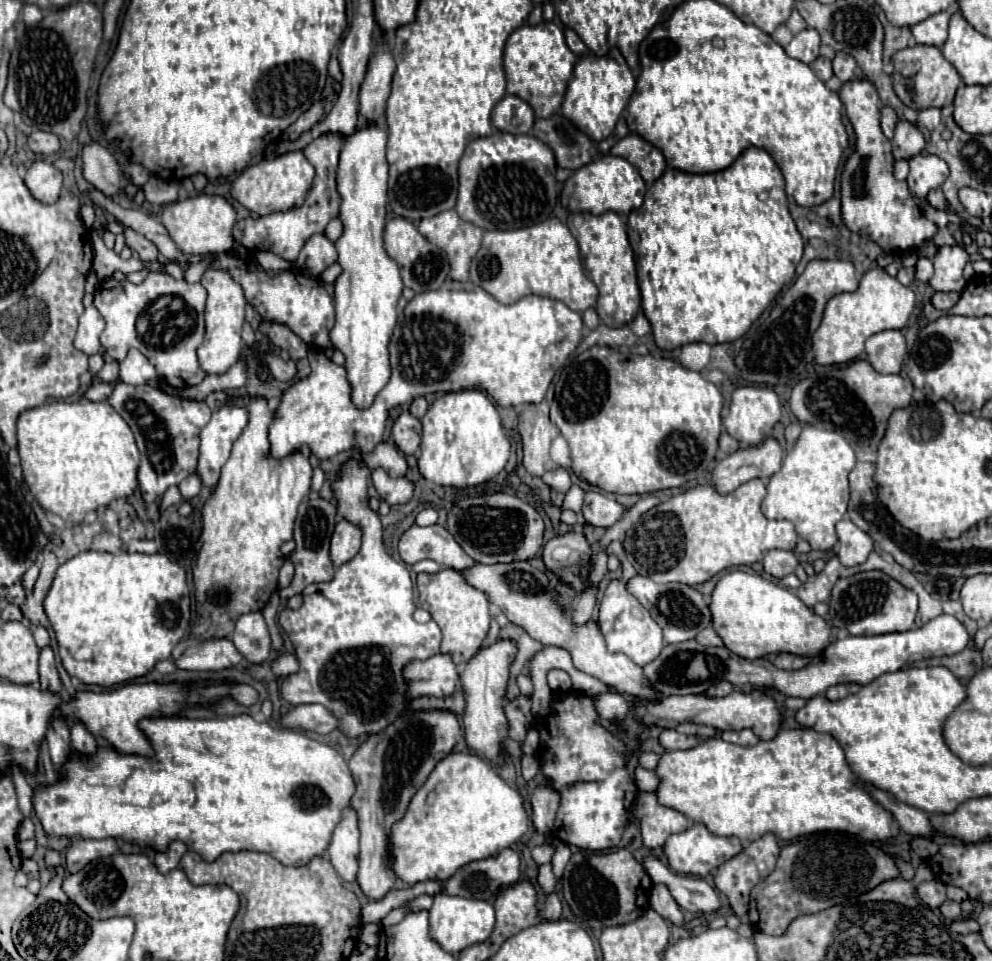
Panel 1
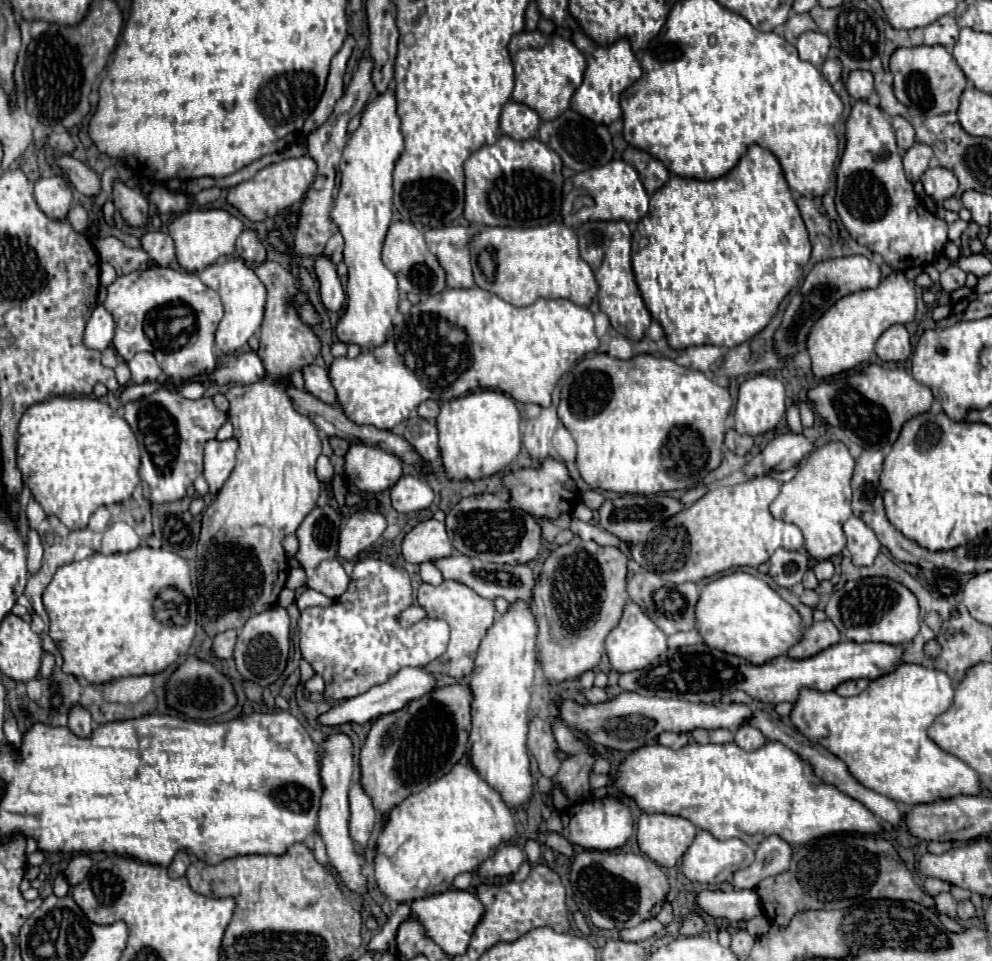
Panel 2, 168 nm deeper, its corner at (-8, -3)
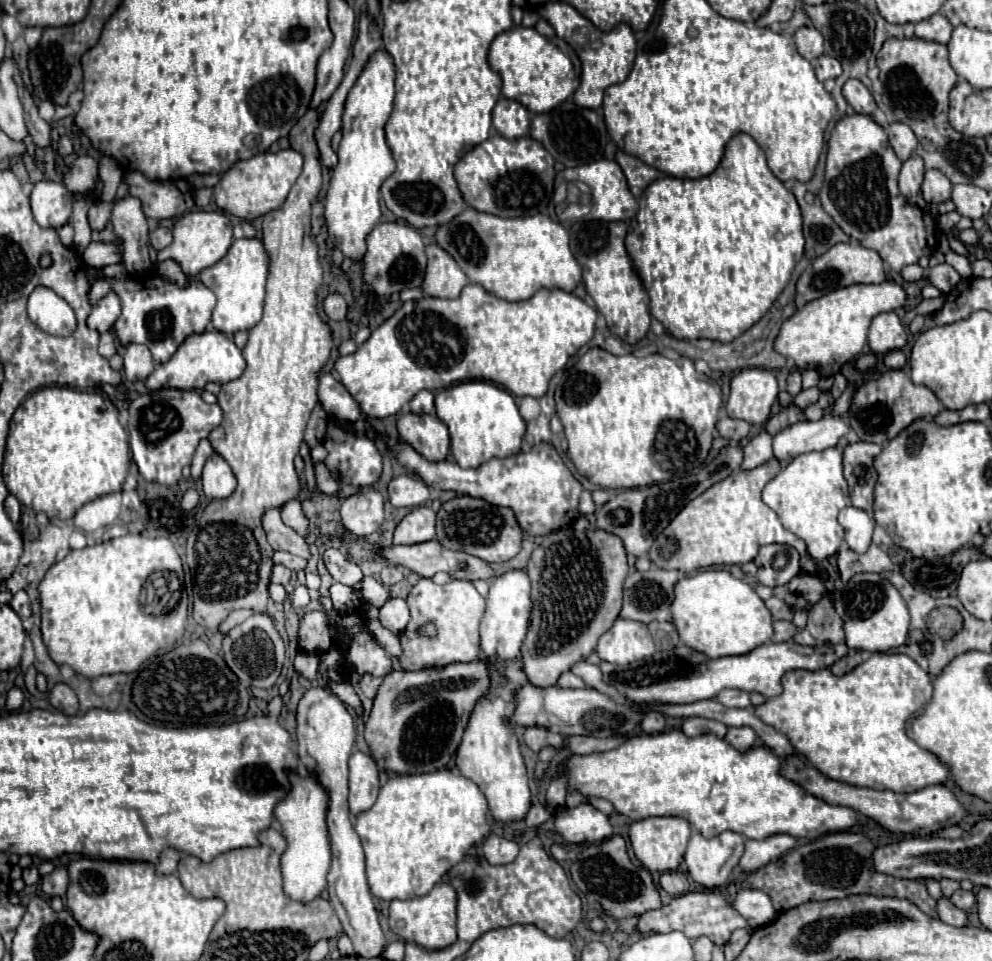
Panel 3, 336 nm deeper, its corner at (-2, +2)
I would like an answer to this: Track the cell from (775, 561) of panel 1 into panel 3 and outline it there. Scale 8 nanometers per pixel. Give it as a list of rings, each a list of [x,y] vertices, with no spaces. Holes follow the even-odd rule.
[[[786,544],[760,546],[754,564],[758,566],[758,582],[772,588],[778,584],[788,584],[800,572],[798,552]]]

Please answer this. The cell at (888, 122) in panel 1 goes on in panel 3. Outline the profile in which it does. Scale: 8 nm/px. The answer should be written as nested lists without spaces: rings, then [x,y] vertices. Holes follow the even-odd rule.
[[[896,122],[896,124],[890,124],[890,126],[886,128],[886,134],[888,134],[890,146],[892,146],[892,150],[896,152],[896,156],[898,156],[902,162],[908,160],[908,158],[912,156],[914,148],[916,148],[916,144],[918,144],[918,140],[916,140],[914,132],[910,130],[910,126]]]

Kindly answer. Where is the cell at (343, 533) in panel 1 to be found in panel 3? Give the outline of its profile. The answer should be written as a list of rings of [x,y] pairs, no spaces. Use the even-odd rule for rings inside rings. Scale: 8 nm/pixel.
[[[374,488],[356,492],[344,500],[340,514],[344,526],[352,534],[356,536],[372,534],[384,520],[384,498]]]

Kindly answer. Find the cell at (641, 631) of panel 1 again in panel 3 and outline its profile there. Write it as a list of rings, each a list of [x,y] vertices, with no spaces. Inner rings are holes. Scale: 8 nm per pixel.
[[[618,618],[614,626],[600,636],[596,654],[610,664],[632,664],[654,654],[654,640],[646,624]]]

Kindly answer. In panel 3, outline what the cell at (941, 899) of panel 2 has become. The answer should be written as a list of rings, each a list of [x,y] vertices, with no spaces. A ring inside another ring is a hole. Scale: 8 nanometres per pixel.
[[[948,898],[938,900],[938,916],[944,924],[956,926],[956,928],[964,928],[968,926],[968,914],[960,908],[956,908]]]

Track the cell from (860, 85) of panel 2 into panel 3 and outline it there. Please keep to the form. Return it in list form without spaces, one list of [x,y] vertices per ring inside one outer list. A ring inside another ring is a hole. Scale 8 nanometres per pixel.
[[[848,80],[844,84],[844,98],[854,108],[856,114],[872,116],[872,112],[876,110],[876,102],[874,102],[870,90],[862,82],[858,82],[858,80]]]

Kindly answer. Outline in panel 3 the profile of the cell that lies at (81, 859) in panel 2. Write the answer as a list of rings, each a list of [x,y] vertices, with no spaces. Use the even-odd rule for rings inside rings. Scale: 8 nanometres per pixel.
[[[58,866],[52,874],[44,876],[44,880],[42,880],[42,892],[44,892],[48,898],[64,896],[64,894],[66,894],[66,886],[68,886],[66,866]]]

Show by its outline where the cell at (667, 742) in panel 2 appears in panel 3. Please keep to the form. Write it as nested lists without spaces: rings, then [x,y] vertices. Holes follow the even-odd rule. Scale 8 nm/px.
[[[646,712],[646,716],[644,716],[642,722],[640,722],[640,728],[642,728],[646,734],[664,732],[664,728],[666,728],[664,716],[662,716],[660,712]]]

